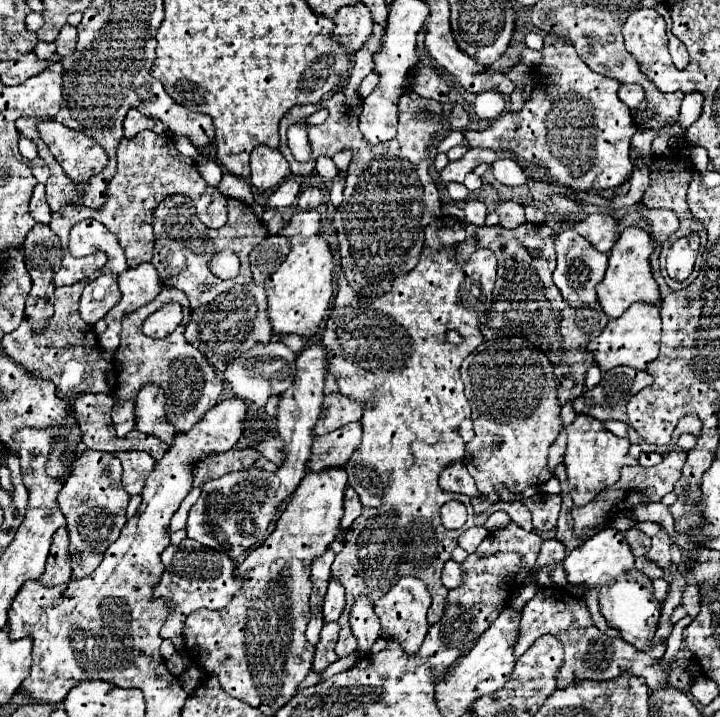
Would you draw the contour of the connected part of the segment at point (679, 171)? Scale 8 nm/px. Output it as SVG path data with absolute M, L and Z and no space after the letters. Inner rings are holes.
M678 137L676 143L670 147L670 153L666 157L652 157L652 163L650 163L650 187L644 191L644 197L642 197L642 203L648 207L648 209L670 209L678 215L680 219L680 225L682 229L686 231L698 231L700 235L704 235L704 227L700 223L696 223L694 215L690 213L688 209L688 203L686 203L686 189L688 189L688 181L690 181L690 175L694 175L694 169L692 169L692 163L688 161L688 155L686 155L686 137Z

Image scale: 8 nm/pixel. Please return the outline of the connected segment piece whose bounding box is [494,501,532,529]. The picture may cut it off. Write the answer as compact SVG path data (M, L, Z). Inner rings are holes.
M498 501L494 503L494 511L504 511L510 515L510 519L516 523L516 525L522 525L524 529L532 529L532 519L530 519L530 511L526 509L524 503L520 501Z

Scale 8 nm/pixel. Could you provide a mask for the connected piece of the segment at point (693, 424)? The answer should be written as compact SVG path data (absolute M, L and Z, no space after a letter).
M694 414L687 415L684 419L680 419L680 423L678 423L672 433L669 445L676 446L680 435L684 433L700 435L700 431L702 431L702 423L700 423L700 419Z

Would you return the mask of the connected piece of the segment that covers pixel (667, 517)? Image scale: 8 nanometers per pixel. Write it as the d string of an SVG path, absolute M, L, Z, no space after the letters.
M648 503L648 505L638 505L638 509L632 509L632 515L636 521L656 521L660 523L668 535L674 535L674 517L670 515L668 505L664 503Z

